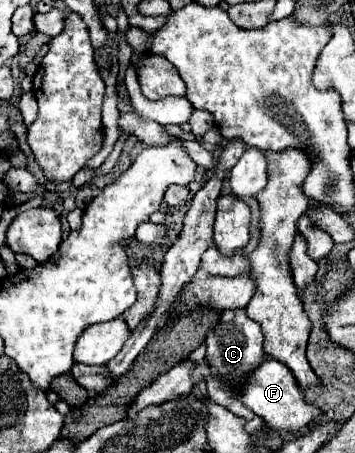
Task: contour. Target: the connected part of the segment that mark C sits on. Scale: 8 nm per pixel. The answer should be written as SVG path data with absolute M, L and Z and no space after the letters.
M244 309L224 311L218 325L210 329L210 333L206 337L206 347L208 347L206 361L208 361L208 367L210 367L210 373L212 373L212 375L206 377L210 401L226 407L228 411L232 411L238 417L254 419L252 411L248 411L248 407L244 407L244 403L240 399L240 393L242 393L242 383L246 381L246 377L256 367L260 367L264 357L268 357L266 351L264 351L264 337L262 337L260 325L256 321L248 319Z

